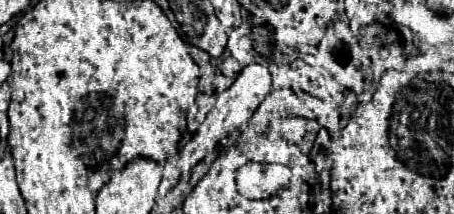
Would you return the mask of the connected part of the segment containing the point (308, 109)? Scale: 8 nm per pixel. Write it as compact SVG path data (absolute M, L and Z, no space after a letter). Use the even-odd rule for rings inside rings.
M273 88L265 100L261 102L261 106L257 108L257 112L253 114L247 130L239 132L239 140L245 142L245 144L253 144L255 142L255 136L257 134L263 134L267 130L269 124L277 122L277 120L283 120L283 118L291 118L291 116L301 116L301 118L313 118L313 120L319 120L321 128L327 130L327 134L331 136L331 140L337 140L337 130L339 130L339 116L341 116L341 110L329 110L317 96L313 94L307 94L307 92L301 92L301 90L293 90L293 88Z

